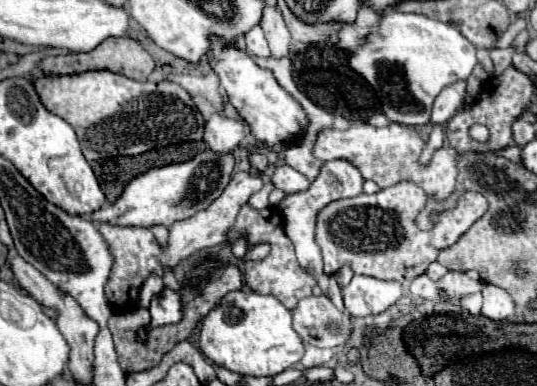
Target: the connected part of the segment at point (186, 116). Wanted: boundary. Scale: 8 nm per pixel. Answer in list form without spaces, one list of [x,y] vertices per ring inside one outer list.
[[[108,70],[82,72],[78,76],[42,76],[34,80],[42,104],[56,116],[64,118],[78,134],[82,152],[88,162],[108,156],[136,156],[158,146],[178,142],[198,142],[204,134],[204,116],[196,110],[188,92],[174,82],[136,82]]]

